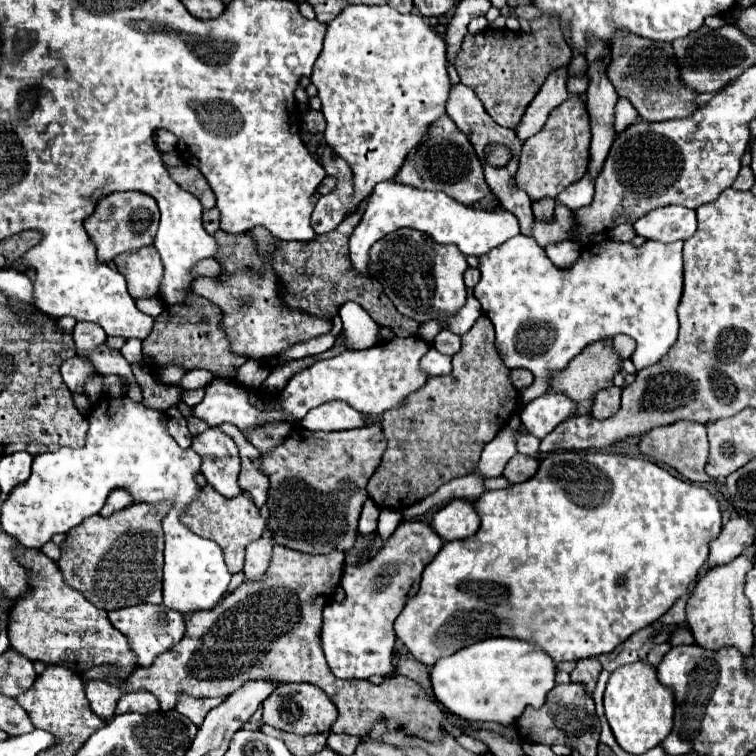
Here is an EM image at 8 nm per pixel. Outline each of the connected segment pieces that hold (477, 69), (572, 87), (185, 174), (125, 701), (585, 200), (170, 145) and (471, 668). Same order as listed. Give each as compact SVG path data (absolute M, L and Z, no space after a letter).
M556 22L542 32L524 34L502 30L484 30L486 36L464 36L462 48L456 54L454 68L460 76L460 82L470 86L486 112L504 128L514 128L528 102L538 94L540 86L554 70L554 66L566 66L572 60L570 46L556 30Z
M572 76L566 82L566 86L568 86L570 94L584 94L588 88L588 80L586 80L586 76Z
M166 166L166 170L168 170L170 178L172 178L180 188L184 188L186 192L194 194L194 196L200 200L200 204L202 204L204 210L214 208L214 204L216 204L214 192L212 192L212 188L210 188L210 194L208 194L208 182L206 182L206 178L200 174L198 168L194 168L194 166Z
M134 692L134 694L126 694L120 698L118 706L116 706L116 714L124 714L124 712L156 712L158 700L150 694L150 692Z
M586 174L582 180L570 184L568 188L564 188L558 196L556 196L556 202L564 204L566 208L570 208L572 212L584 208L584 204L590 204L592 202L592 196L594 196L594 182L590 180L590 176Z
M158 130L156 132L156 146L160 152L174 152L176 148L176 136L168 130Z
M490 638L466 646L464 650L458 650L448 658L440 658L438 664L434 664L430 670L430 682L436 700L450 714L464 718L468 722L498 722L502 726L510 726L520 718L526 706L540 708L544 704L546 694L556 684L554 674L556 674L556 664L550 660L550 656L544 656L544 652L538 646L512 638Z

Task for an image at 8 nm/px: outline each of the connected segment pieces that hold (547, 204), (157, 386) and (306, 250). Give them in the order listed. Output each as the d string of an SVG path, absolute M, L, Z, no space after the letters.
M544 198L540 202L532 202L532 210L534 210L534 218L540 222L550 222L554 216L554 206L556 202L552 198Z
M138 362L132 366L134 370L134 378L142 388L142 396L144 396L144 404L150 408L156 408L160 412L170 410L172 406L178 406L182 402L182 394L184 388L182 386L164 386L160 382L154 382L154 378L150 378L148 374L148 366L144 362Z
M366 200L358 206L358 210L352 216L346 216L336 230L332 230L330 234L324 234L324 236L316 236L312 242L280 242L278 244L276 254L272 256L272 266L282 280L284 300L292 308L302 308L302 310L306 310L314 316L326 318L326 320L332 320L332 316L338 314L338 308L344 302L354 300L376 322L394 328L394 332L398 336L416 336L420 324L416 320L410 320L396 312L392 300L388 300L388 296L384 296L382 284L376 278L364 278L352 268L352 262L348 258L348 236L360 222L364 206L366 206Z

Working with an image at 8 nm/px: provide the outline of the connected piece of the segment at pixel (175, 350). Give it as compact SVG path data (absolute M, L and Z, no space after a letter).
M196 296L194 300L178 306L164 306L162 314L156 316L154 328L148 338L142 340L142 354L150 366L162 366L172 360L180 362L186 370L204 368L210 370L218 378L232 378L234 368L244 364L246 360L230 350L230 344L220 330L220 308L210 300Z

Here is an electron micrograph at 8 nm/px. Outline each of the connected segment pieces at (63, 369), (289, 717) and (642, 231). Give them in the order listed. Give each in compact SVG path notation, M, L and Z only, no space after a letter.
M76 356L74 358L68 358L62 366L60 366L60 374L62 374L62 380L64 384L70 388L70 392L82 392L84 390L84 382L86 378L90 376L92 364L86 364L82 360L78 360Z
M308 682L280 684L276 688L276 692L272 696L268 696L268 700L264 700L262 708L264 708L264 718L262 718L264 724L270 724L284 732L292 732L292 734L300 734L300 736L316 734L316 732L328 734L330 726L338 718L338 710L336 710L334 702L326 696L326 692Z
M662 206L634 222L638 236L656 242L688 240L696 232L696 212L684 206Z

